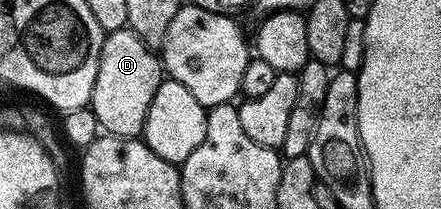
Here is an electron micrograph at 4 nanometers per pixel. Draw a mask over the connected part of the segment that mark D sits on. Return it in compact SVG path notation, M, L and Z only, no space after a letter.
M133 30L107 31L90 103L101 131L117 138L140 138L144 133L146 112L150 112L150 100L154 100L154 92L158 92L165 78L161 55Z

